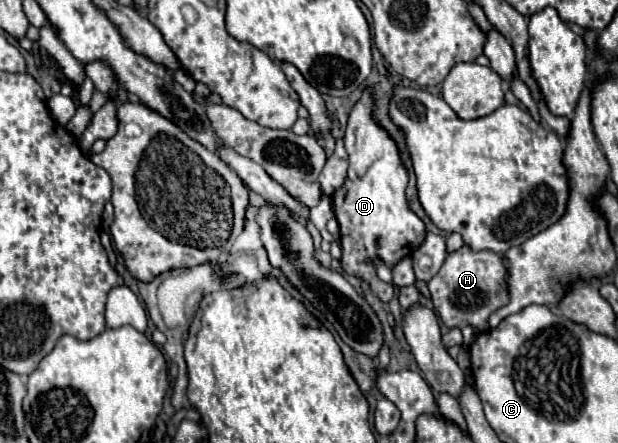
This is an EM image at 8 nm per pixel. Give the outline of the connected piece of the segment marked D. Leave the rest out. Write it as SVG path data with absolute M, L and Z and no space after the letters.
M365 88L349 114L345 148L349 154L349 174L345 184L331 196L335 218L341 228L341 266L345 272L367 280L383 302L393 298L391 284L377 278L373 260L381 258L389 268L405 254L415 252L425 240L425 222L409 208L405 188L409 182L407 168L403 166L401 152L389 132L373 118L373 88Z

